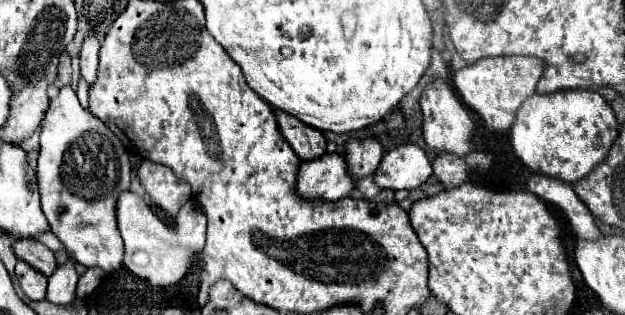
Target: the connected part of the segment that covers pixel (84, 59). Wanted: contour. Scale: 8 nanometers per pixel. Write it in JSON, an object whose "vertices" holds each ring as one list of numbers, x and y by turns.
{"vertices":[[90,34,90,36,84,40,82,52,80,52,80,70,82,70,82,78,88,82,88,86,92,86,92,84,96,82,98,50,100,50,100,42,98,42,96,34]]}

